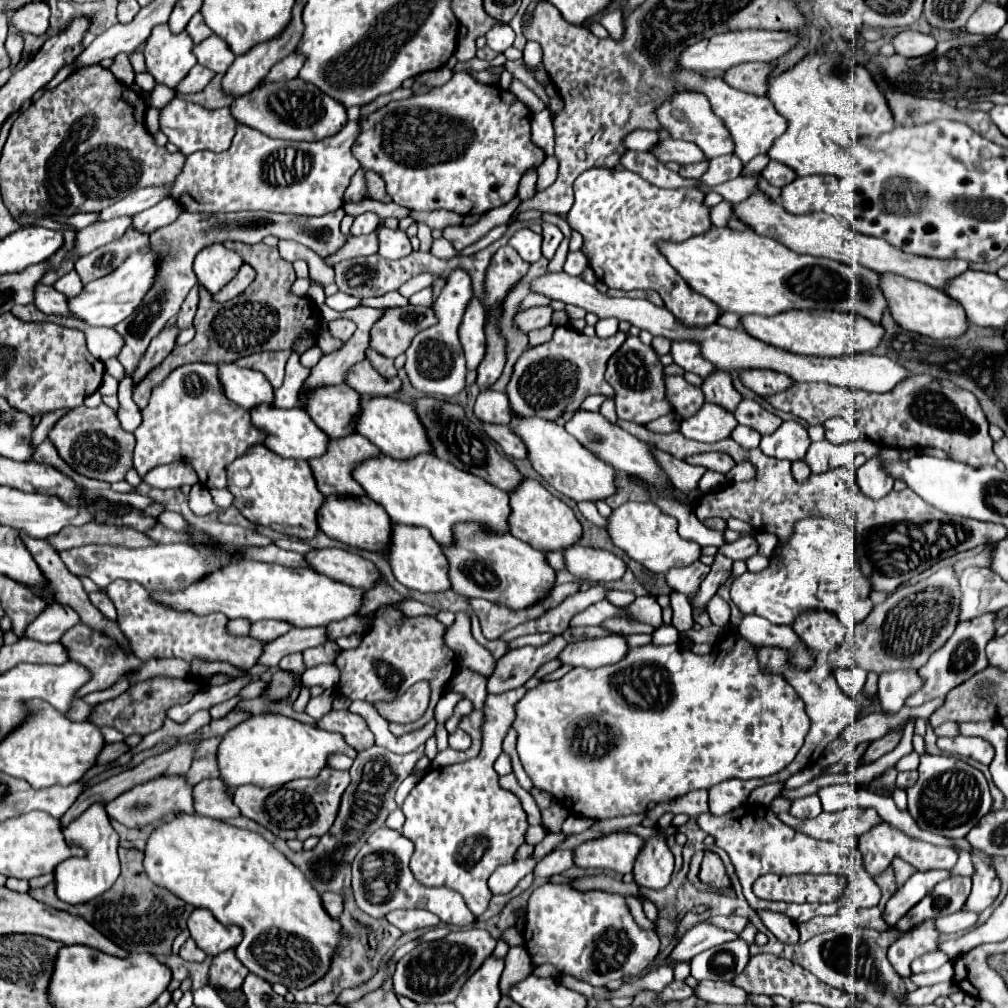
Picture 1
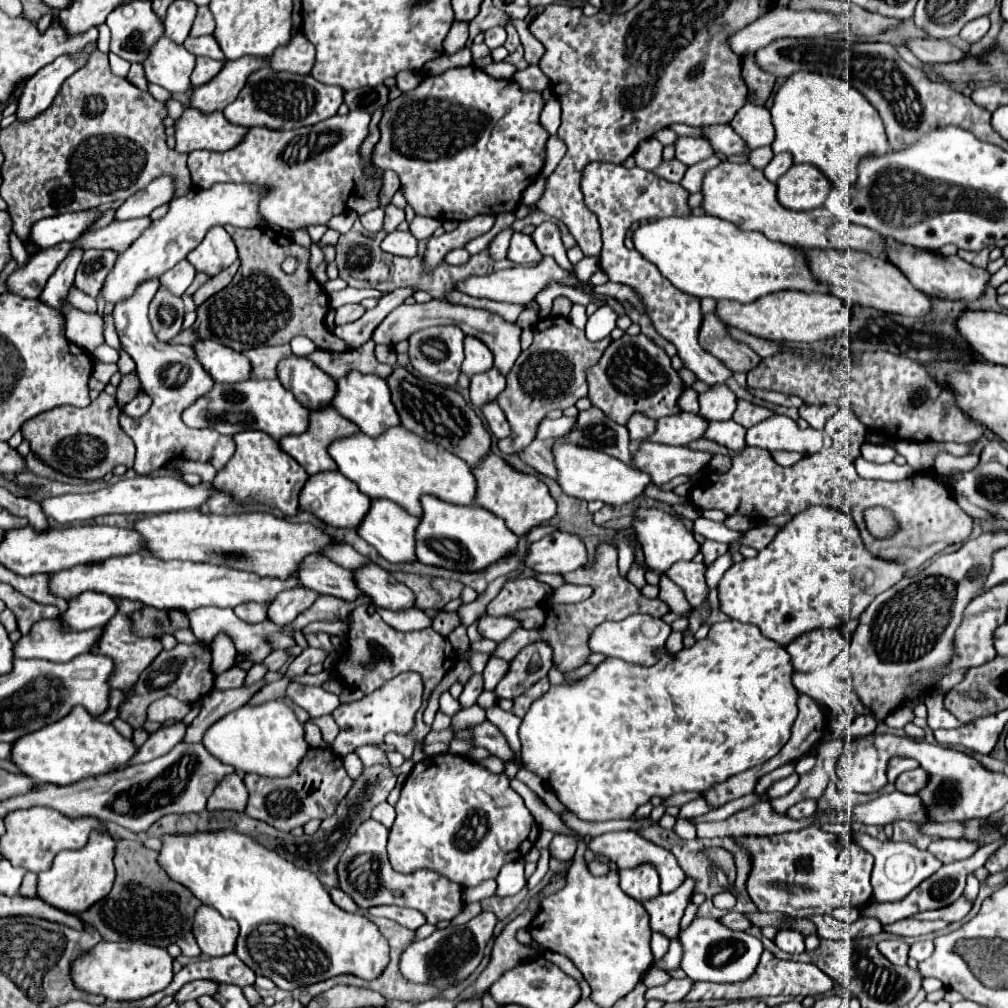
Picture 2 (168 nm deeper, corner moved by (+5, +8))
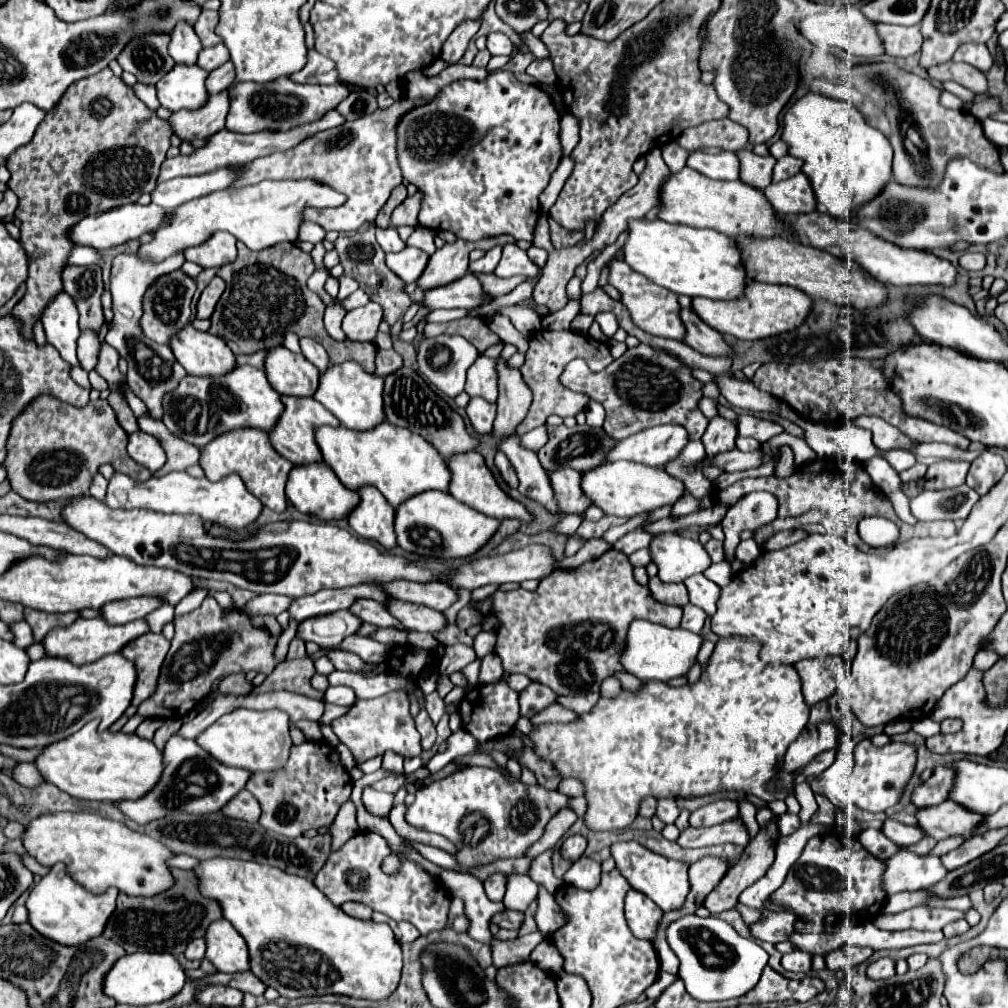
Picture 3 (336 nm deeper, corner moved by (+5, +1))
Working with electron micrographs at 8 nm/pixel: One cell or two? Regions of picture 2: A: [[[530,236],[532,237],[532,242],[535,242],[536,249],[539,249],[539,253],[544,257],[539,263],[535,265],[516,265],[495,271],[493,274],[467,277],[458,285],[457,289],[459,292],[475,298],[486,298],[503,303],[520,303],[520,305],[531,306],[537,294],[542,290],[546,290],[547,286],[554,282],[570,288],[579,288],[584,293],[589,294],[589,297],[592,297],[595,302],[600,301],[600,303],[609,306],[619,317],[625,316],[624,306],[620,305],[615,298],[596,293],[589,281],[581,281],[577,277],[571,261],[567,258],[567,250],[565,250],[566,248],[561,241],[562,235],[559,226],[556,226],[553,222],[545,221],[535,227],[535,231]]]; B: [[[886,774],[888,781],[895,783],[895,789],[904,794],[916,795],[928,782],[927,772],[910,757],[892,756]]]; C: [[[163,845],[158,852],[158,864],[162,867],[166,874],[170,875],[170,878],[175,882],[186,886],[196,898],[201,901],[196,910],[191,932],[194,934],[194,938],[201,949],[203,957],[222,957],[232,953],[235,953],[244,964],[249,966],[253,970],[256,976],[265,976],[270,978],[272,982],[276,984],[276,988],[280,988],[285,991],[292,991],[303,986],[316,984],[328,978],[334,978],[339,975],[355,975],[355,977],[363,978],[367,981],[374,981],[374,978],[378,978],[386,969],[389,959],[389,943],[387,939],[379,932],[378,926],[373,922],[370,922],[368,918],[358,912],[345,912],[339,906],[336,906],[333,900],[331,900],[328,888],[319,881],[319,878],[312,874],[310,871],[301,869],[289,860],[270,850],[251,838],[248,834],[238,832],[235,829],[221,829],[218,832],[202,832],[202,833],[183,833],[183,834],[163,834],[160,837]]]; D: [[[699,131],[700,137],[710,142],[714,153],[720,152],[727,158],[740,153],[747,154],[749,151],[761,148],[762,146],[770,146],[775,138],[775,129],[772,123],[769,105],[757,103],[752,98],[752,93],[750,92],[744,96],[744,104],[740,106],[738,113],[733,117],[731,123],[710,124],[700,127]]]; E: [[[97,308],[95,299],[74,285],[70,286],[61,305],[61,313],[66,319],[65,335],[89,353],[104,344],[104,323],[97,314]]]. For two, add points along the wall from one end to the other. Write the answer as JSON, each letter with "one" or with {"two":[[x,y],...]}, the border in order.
{"A":{"two":[[544,257],[550,256],[562,267],[572,270]]},"B":{"two":[[919,767],[906,769],[894,781]]},"C":{"two":[[202,903],[214,907],[224,917],[232,918],[236,922],[239,930],[234,952]]},"D":{"two":[[730,123],[730,127],[741,138],[748,151]]},"E":{"two":[[65,300],[88,312],[96,312]]}}

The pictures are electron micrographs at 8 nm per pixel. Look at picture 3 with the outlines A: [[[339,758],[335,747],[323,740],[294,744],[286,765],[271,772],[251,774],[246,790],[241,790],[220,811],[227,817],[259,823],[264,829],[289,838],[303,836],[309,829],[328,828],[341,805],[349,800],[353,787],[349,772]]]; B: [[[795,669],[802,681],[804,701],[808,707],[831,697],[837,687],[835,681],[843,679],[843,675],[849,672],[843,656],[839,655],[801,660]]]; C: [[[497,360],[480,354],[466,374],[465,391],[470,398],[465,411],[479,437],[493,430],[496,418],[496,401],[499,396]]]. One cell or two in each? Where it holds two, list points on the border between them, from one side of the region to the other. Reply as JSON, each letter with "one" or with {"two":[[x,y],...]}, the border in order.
{"A":{"two":[[246,790],[259,803],[261,812],[258,822]]},"B":"one","C":{"two":[[470,398],[472,396],[481,396],[488,402],[495,404]]}}

